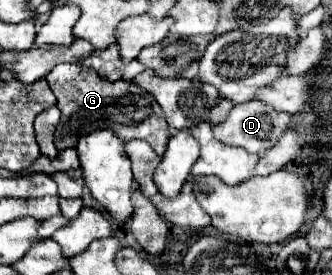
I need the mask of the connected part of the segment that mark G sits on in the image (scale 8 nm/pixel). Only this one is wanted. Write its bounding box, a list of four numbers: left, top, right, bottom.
[46,63,170,157]

